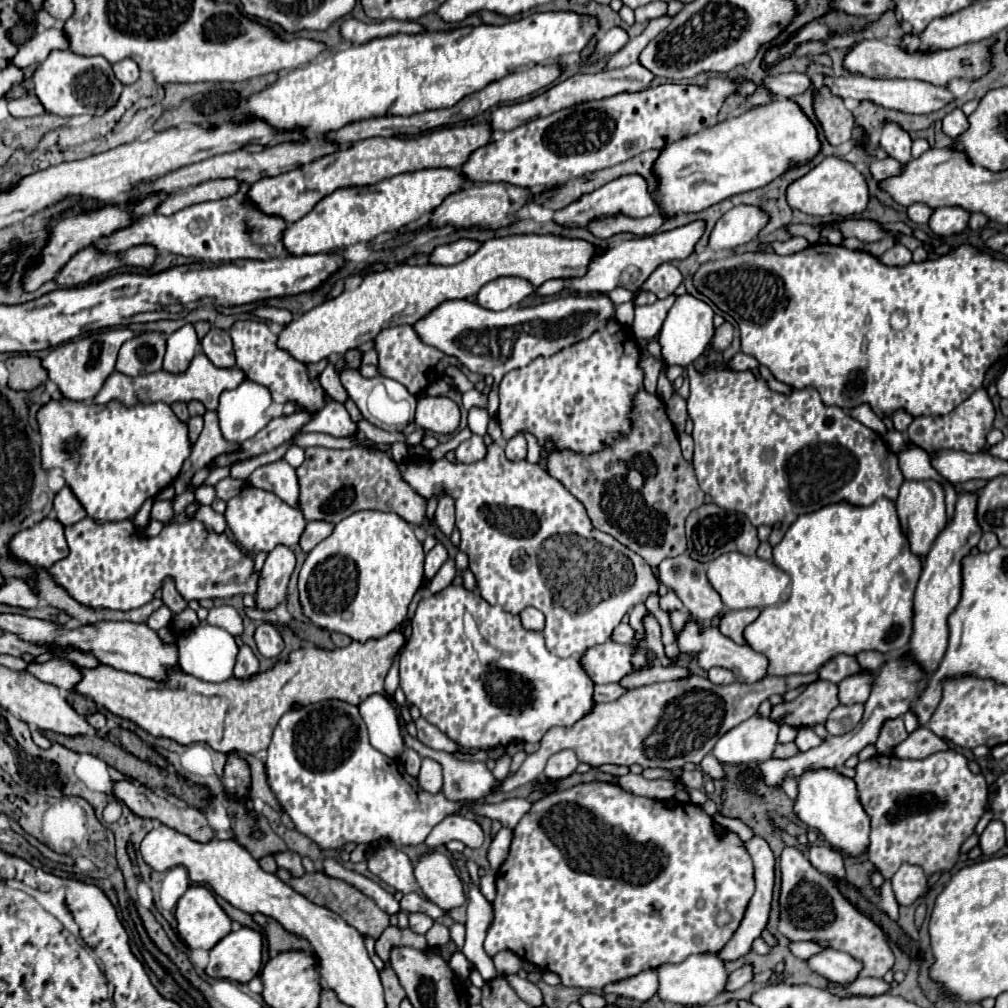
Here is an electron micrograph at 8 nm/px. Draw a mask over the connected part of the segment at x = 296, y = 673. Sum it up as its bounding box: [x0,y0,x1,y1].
[73,630,403,754]

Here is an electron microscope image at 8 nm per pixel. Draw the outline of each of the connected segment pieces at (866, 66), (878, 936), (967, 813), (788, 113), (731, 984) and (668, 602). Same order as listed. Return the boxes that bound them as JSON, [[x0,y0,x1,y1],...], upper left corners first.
[[845,40,991,86],[779,848,893,978],[853,750,987,880],[651,98,819,216],[727,964,753,992],[659,590,681,610]]

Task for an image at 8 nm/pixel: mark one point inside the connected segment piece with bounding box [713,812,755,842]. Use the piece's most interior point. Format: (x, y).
(735, 825)

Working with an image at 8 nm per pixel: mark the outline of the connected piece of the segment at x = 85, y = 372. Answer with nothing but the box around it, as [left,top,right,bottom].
[43,328,133,402]

